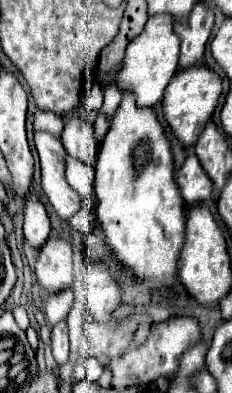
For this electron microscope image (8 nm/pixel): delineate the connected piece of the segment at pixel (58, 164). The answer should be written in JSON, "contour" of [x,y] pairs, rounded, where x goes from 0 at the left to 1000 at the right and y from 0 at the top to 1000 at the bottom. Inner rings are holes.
{"contour":[[[164,333],[147,338],[147,364],[155,364],[155,379],[164,379],[164,394],[172,394],[172,466],[181,466],[181,486],[207,506],[224,506],[224,522],[233,522],[233,506],[293,506],[293,511],[267,511],[267,522],[345,522],[345,496],[293,471],[284,461],[284,384],[276,384],[276,369],[259,354],[224,349],[216,338],[190,338],[190,333]]]}

